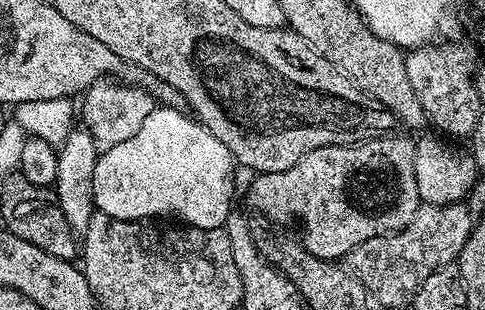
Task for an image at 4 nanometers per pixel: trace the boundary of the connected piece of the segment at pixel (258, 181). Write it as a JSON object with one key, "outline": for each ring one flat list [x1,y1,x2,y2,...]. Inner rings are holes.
{"outline":[[374,136,352,146,316,148,299,158,296,164,292,164,292,168,284,172,254,174,248,182,248,190,260,191,260,201,248,202,249,209,267,214,274,222,286,222,289,218,300,217,303,206,306,215,302,218,300,241,302,247,317,258,331,253,330,242,334,242,333,257,342,260,352,248,364,244,364,240,403,229,413,222,420,205,413,168,415,143,411,139,386,137,390,136]]}

